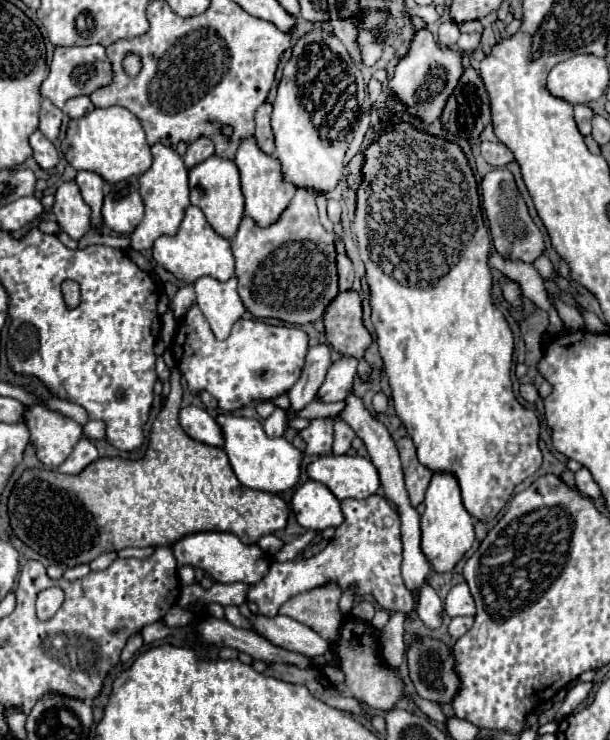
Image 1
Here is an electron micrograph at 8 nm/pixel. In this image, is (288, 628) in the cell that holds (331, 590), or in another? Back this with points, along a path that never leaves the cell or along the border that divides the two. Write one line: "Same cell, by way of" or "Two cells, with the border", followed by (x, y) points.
Two cells, with the border (279, 614), (289, 616), (289, 618), (294, 618), (297, 622), (309, 626), (321, 638), (324, 638), (329, 646)

